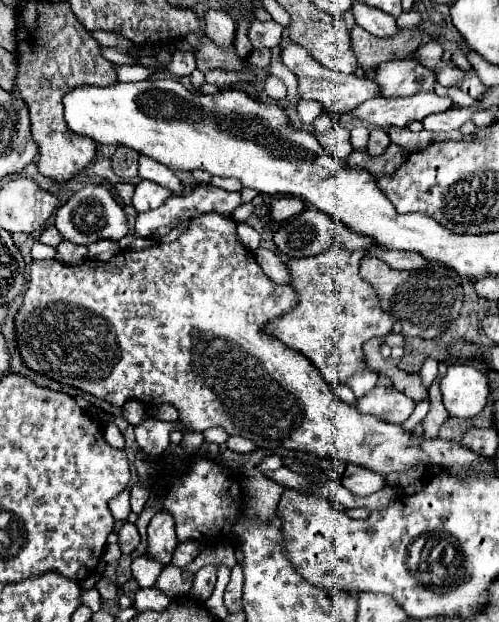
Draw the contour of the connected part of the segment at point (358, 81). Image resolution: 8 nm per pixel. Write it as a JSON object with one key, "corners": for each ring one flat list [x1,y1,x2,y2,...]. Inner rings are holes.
{"corners":[[293,42,283,50,281,60,297,76,301,98,303,100,315,100,315,102,323,104,323,108,329,110,333,116,347,116,359,104,363,104,365,100,379,96,377,88,373,86,373,80,369,80,369,78,357,78,353,74,343,74,343,72,337,72,337,70,329,70,329,68,321,66,317,60,309,58,309,52,301,50]]}

